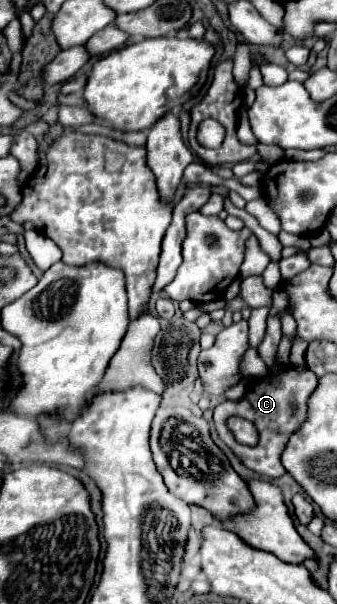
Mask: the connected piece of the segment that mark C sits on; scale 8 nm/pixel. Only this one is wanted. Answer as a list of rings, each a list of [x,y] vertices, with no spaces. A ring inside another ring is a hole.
[[[269,316],[267,318],[267,334],[265,334],[265,340],[257,348],[259,356],[267,364],[267,374],[261,376],[261,378],[257,378],[257,382],[251,380],[247,392],[243,394],[243,398],[233,400],[233,402],[231,400],[225,400],[223,404],[219,404],[213,410],[213,422],[215,422],[215,430],[217,430],[219,438],[233,450],[233,454],[247,468],[251,468],[253,472],[257,472],[261,476],[267,476],[271,480],[275,480],[275,478],[279,478],[279,476],[285,474],[285,470],[281,466],[281,452],[283,452],[283,448],[285,448],[291,432],[295,428],[299,428],[299,424],[305,420],[307,398],[311,396],[311,392],[317,386],[317,376],[309,368],[299,370],[299,368],[293,368],[293,366],[285,368],[285,366],[277,364],[275,352],[277,352],[279,340],[281,340],[281,324],[279,324],[279,318]],[[235,414],[251,420],[255,424],[255,428],[259,430],[259,444],[255,448],[239,446],[237,442],[231,440],[231,432],[225,426],[225,418],[227,416],[235,416]]]

